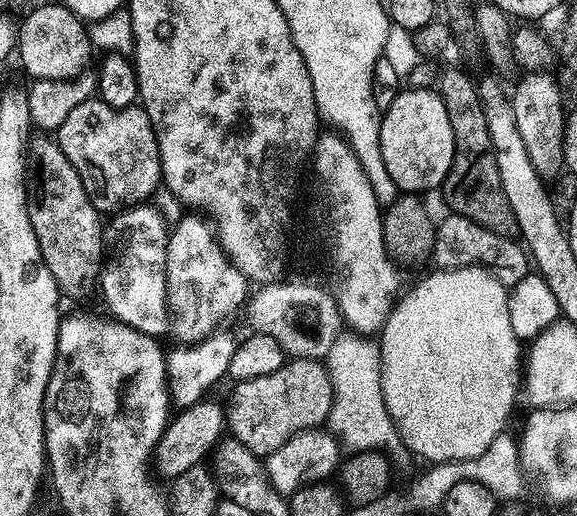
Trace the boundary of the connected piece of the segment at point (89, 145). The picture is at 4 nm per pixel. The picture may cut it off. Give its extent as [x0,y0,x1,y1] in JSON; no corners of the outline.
[55,98,162,214]

